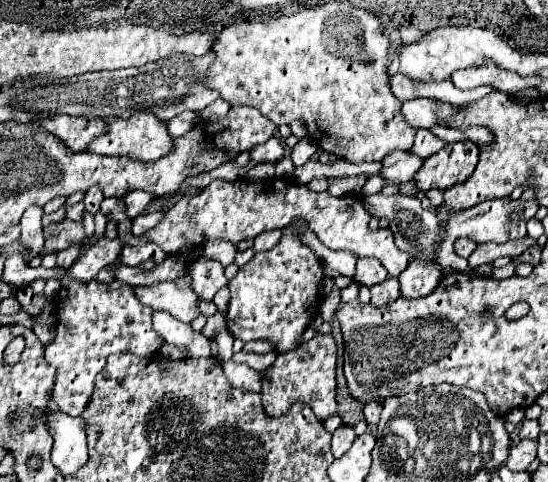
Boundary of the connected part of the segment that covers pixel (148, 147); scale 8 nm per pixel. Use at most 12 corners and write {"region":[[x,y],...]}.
{"region":[[151,111],[115,119],[89,145],[97,155],[153,163],[175,137]]}

